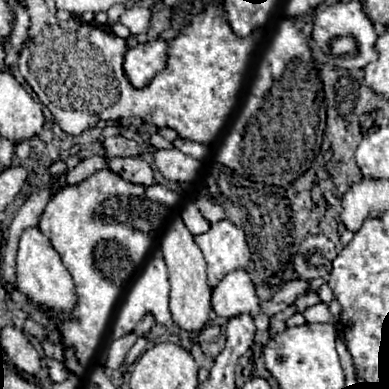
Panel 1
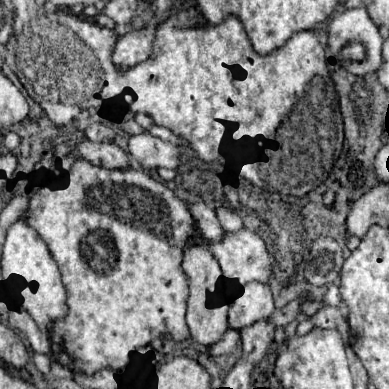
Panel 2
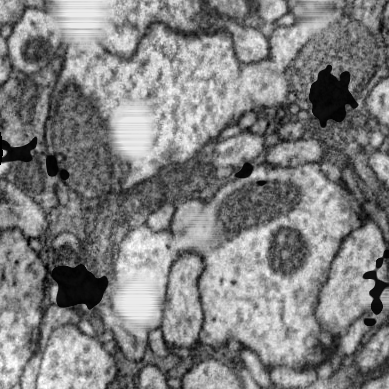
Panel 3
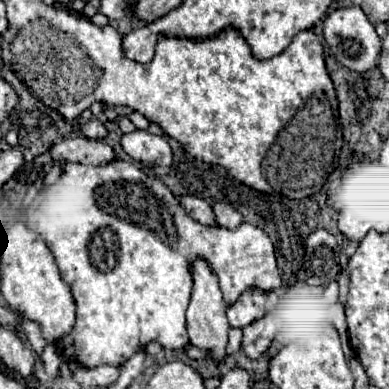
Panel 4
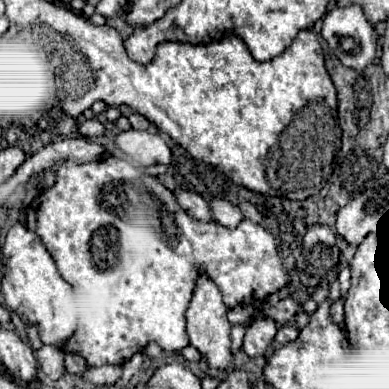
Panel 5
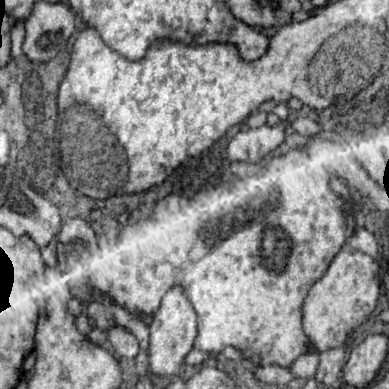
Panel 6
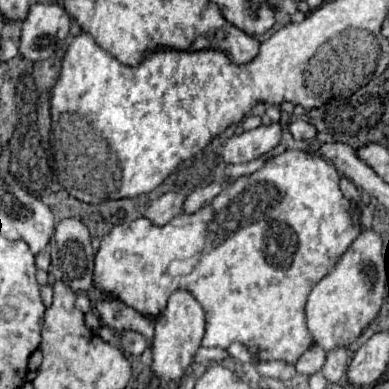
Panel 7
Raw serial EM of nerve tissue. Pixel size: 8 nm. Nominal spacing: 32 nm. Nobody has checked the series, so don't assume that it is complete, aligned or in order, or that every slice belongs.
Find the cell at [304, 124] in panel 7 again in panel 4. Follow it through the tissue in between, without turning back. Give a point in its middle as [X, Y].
[95, 130]

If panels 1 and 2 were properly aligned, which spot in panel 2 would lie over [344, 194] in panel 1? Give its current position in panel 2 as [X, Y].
[357, 202]

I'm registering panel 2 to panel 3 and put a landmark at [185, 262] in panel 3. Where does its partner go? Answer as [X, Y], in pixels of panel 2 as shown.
[203, 262]

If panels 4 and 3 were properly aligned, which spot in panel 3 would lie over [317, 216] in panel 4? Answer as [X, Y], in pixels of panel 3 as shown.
[71, 216]

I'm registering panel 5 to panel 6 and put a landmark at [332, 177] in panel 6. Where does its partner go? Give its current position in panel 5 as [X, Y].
[49, 176]

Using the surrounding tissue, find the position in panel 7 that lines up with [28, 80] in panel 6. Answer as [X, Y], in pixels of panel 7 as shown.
[22, 83]

